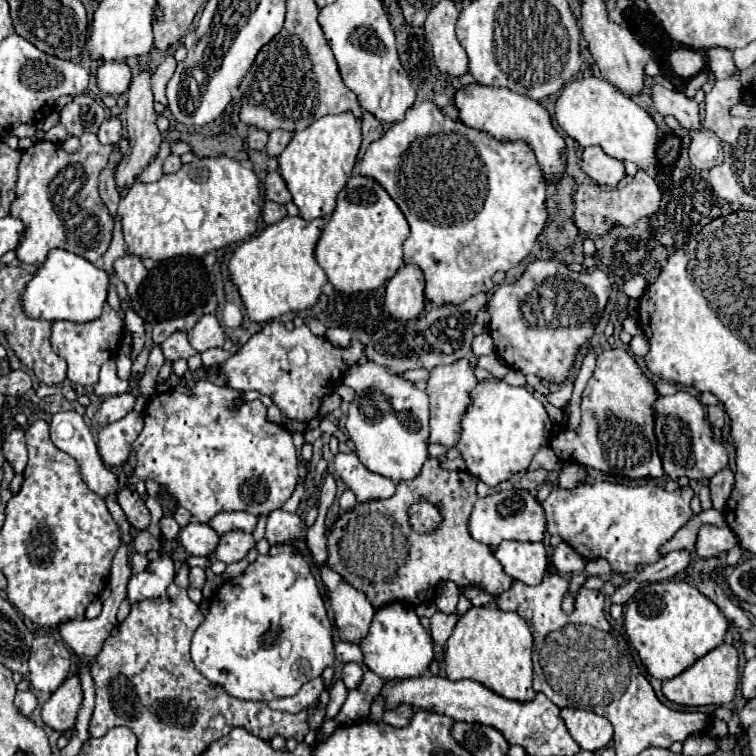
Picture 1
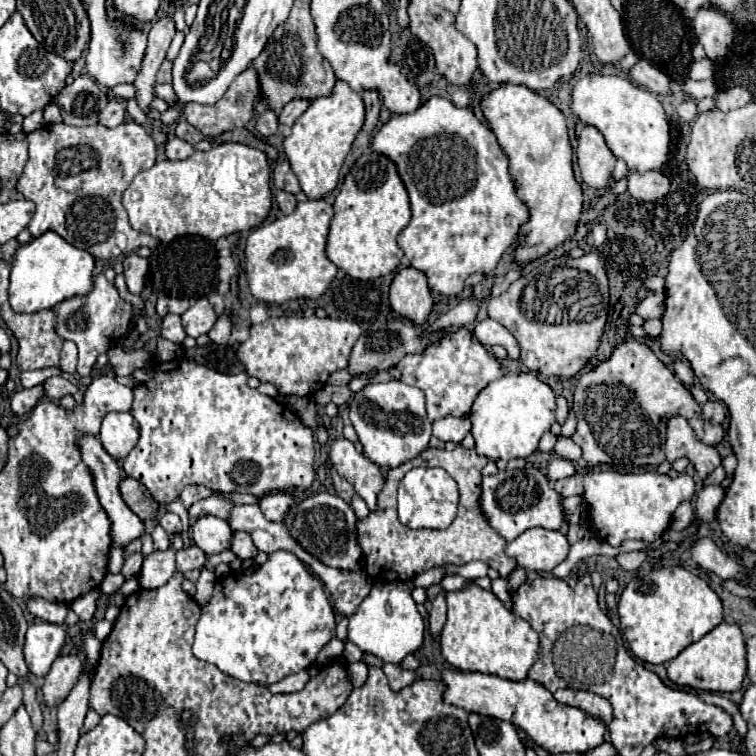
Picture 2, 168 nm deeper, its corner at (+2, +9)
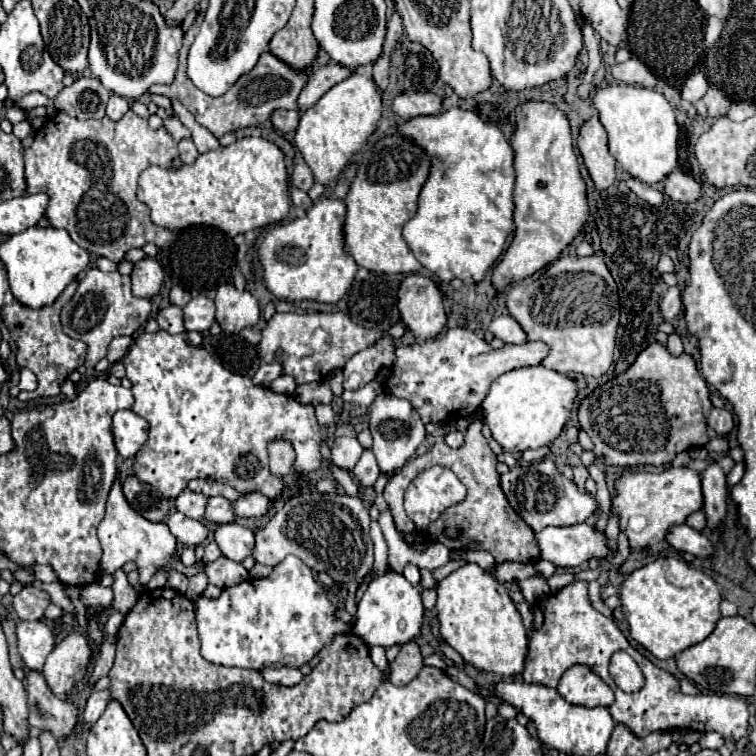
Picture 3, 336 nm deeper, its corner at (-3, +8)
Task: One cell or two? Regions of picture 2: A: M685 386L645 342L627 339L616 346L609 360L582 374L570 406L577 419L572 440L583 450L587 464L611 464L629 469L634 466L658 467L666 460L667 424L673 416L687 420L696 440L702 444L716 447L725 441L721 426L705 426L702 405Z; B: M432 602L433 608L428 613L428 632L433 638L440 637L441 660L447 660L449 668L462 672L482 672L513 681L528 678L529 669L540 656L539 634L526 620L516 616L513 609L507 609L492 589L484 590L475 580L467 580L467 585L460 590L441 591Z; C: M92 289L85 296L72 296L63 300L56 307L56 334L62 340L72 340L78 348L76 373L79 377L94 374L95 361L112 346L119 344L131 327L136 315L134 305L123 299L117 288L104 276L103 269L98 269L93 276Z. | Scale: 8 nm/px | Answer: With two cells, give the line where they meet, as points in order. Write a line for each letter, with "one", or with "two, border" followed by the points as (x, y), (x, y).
A: one
B: two, border (445, 591), (443, 597), (446, 608), (445, 621), (440, 631), (440, 636)
C: one

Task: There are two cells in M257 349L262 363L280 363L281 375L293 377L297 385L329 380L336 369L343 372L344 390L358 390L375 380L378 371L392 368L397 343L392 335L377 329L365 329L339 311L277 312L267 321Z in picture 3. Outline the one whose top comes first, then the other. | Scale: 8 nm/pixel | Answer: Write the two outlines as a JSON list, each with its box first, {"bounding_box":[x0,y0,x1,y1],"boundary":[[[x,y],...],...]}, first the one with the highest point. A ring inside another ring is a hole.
[{"bounding_box":[257,311,381,385],"boundary":[[[339,311],[322,312],[277,312],[267,321],[257,349],[262,363],[280,363],[281,375],[293,377],[297,385],[329,380],[329,375],[359,353],[373,345],[381,336],[377,329],[365,329]]]},{"bounding_box":[341,332,396,390],"boundary":[[[381,332],[373,345],[351,357],[341,369],[344,390],[358,390],[374,381],[381,369],[391,369],[396,360],[396,344],[390,333]]]}]

